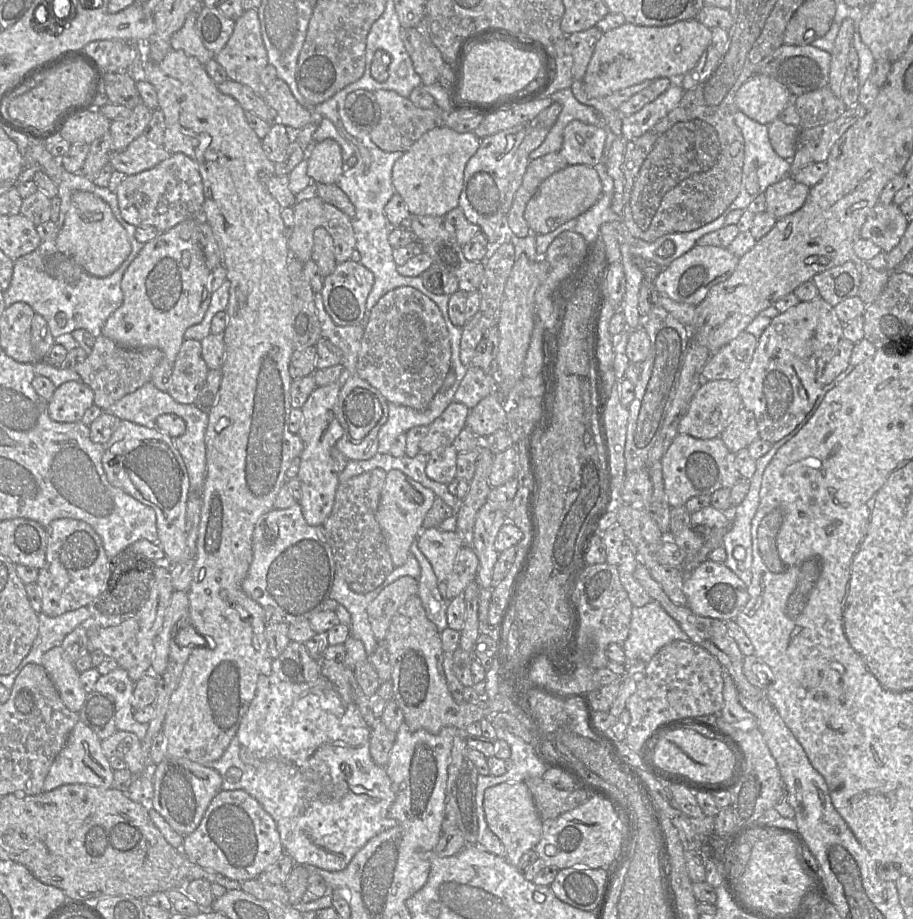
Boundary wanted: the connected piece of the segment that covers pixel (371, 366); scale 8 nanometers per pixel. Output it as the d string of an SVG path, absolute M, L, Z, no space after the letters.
M402 286L384 294L369 314L358 352L356 375L377 388L388 402L426 410L451 369L451 341L437 304L419 290Z

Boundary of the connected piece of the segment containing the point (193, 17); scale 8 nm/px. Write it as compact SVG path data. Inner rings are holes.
M202 2L188 14L182 28L173 34L171 47L175 50L184 51L205 65L209 60L215 58L215 54L205 47L196 32L196 21L203 7Z

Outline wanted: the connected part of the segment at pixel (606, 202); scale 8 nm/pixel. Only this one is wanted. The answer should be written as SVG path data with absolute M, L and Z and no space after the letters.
M604 162L592 167L599 174L602 194L594 205L575 218L576 225L573 231L581 234L588 243L594 242L605 251L604 242L600 238L600 227L606 222L619 221L620 216L611 207L613 180L608 175Z

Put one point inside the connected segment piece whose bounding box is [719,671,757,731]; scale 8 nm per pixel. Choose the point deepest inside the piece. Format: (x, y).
(732, 712)

